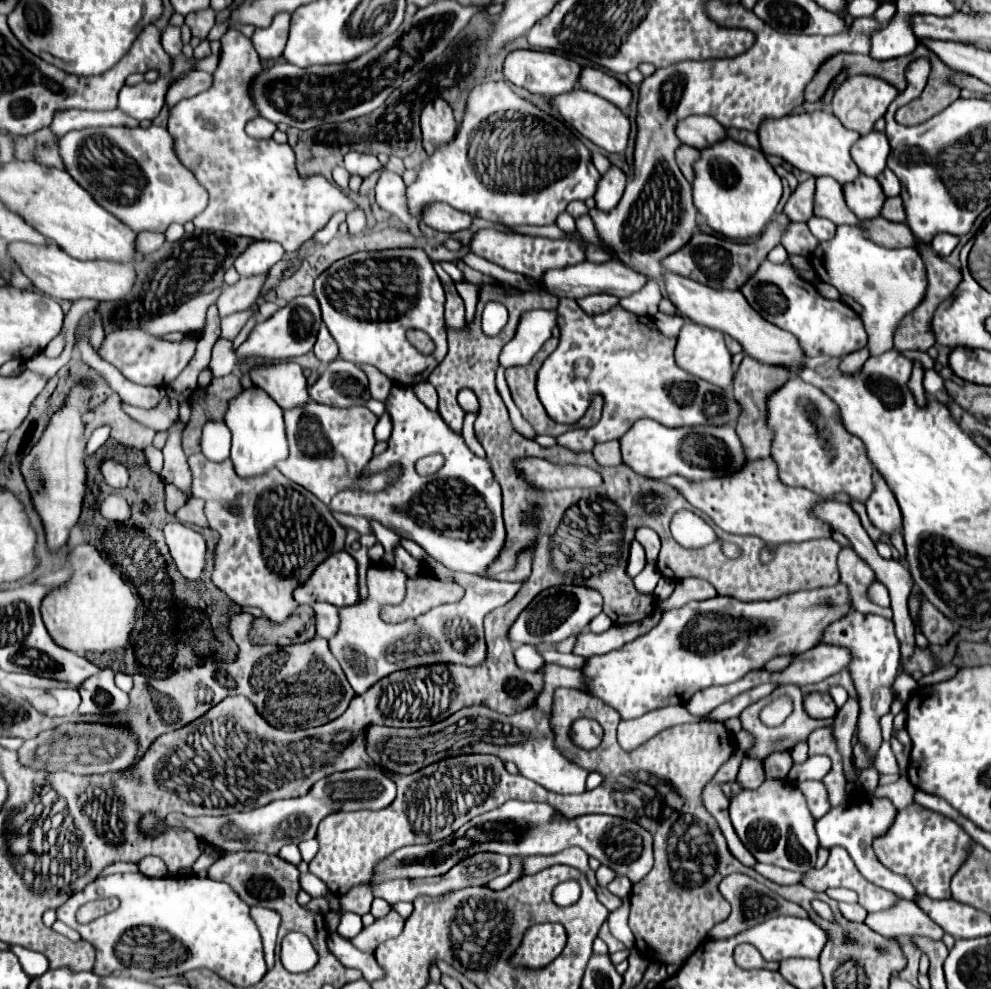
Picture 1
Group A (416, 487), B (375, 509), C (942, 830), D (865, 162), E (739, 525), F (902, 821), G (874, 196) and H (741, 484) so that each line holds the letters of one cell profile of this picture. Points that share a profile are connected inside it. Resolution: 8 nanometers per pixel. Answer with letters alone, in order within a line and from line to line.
A B
C F
D
E H
G

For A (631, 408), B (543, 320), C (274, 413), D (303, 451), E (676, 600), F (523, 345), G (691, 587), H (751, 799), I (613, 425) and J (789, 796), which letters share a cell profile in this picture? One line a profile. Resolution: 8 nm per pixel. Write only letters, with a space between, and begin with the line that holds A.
A I
B F
C
D
E G
H J

